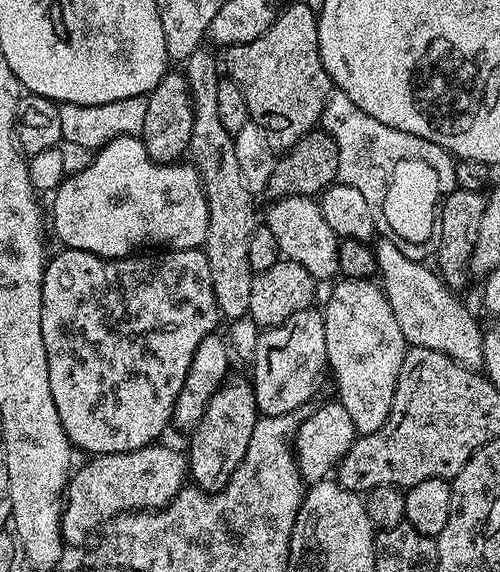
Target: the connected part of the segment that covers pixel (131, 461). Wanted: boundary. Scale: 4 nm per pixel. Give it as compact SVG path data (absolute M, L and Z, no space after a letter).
M153 445L130 453L114 453L89 458L85 467L77 466L68 480L68 489L64 493L64 512L60 518L62 537L69 548L76 547L88 539L92 530L103 528L107 520L130 511L159 511L171 499L175 498L186 485L190 475L188 460L183 450Z

